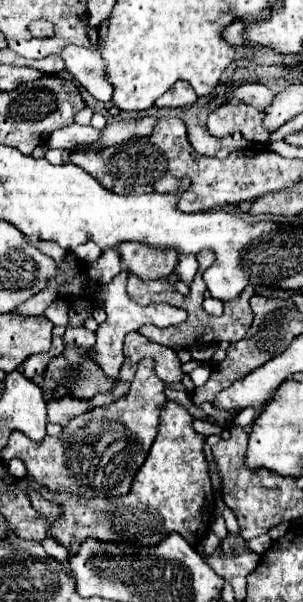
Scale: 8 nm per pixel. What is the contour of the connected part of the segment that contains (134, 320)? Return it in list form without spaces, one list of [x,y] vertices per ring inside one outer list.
[[[119,272],[109,284],[103,284],[99,288],[99,294],[95,296],[95,304],[105,308],[107,312],[107,320],[99,326],[97,330],[97,342],[95,346],[91,348],[91,356],[95,358],[93,362],[105,372],[107,378],[111,380],[117,380],[119,378],[119,370],[121,370],[121,364],[123,364],[123,338],[129,334],[129,332],[135,332],[139,330],[143,324],[155,324],[155,326],[175,326],[175,324],[181,324],[185,318],[187,318],[187,312],[181,310],[181,308],[175,308],[171,304],[153,304],[153,306],[139,306],[135,304],[127,292],[125,292],[125,282],[127,282],[127,276],[129,272]]]

